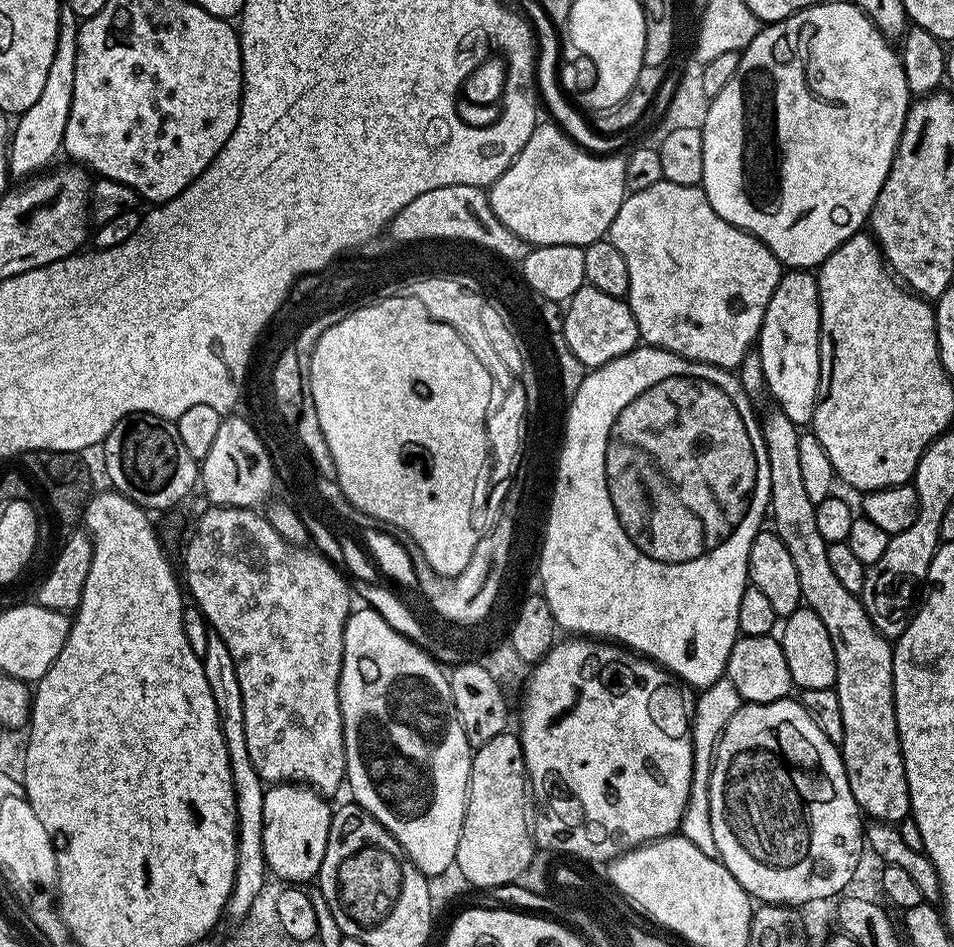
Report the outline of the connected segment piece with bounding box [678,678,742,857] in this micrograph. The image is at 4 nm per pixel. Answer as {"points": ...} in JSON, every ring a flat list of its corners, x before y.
{"points":[[728,679,719,680,703,689,695,697,696,710,692,713,692,745,694,746,694,770,690,782,690,798,686,810,682,814,679,835,685,836,702,854,718,857,718,846,714,842,714,826,710,826,710,774,716,757,716,747,720,735,726,730,730,718,740,709,742,703,738,690,734,690,734,682]]}

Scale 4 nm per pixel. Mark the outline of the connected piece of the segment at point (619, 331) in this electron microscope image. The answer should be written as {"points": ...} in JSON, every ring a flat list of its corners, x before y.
{"points":[[585,284,567,301,564,311,562,333,570,351,583,362,585,369,600,368,639,345,640,331,634,314,621,297,604,294]]}

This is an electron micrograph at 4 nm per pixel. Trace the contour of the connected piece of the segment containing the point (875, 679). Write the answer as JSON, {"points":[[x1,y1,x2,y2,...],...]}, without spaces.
{"points":[[769,406,759,417,760,433,766,446,766,458,770,462,770,524,782,538,782,546,790,550,790,558,794,567,798,569,798,586,800,587,801,601,826,625,830,630,830,642,834,646,836,655,836,682,835,690,838,694,838,702,842,706,842,730,844,742,842,755,846,778,850,782,850,790,856,799,856,805,865,817,882,824,899,825,900,821,909,819,912,807,910,806,910,794,908,783,904,773,904,759,900,749,900,735,896,725,896,707,894,706,894,694,892,693,892,649,889,637,883,636,870,622,870,618,864,609,864,603,860,601,857,593,846,590,842,582,838,582,828,557,828,545,822,538,822,533,814,523,816,504,810,502,802,483,802,469,798,463,798,442,802,435,801,429,782,409]]}

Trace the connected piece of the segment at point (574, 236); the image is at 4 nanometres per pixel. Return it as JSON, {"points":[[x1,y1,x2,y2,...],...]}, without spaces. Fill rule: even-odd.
{"points":[[555,122,537,123,534,134,522,146,507,170,487,189,488,201,494,214,515,236,529,245,593,244,607,237,608,227,614,222,625,198,626,162,618,154,593,154,575,144]]}

